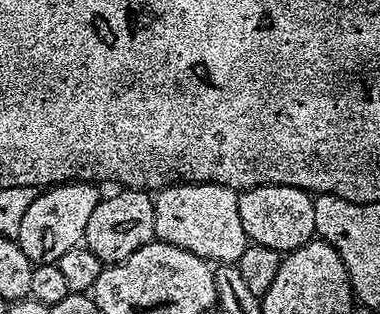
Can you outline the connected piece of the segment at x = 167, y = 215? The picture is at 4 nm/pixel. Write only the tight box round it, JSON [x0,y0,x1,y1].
[153,183,251,265]

